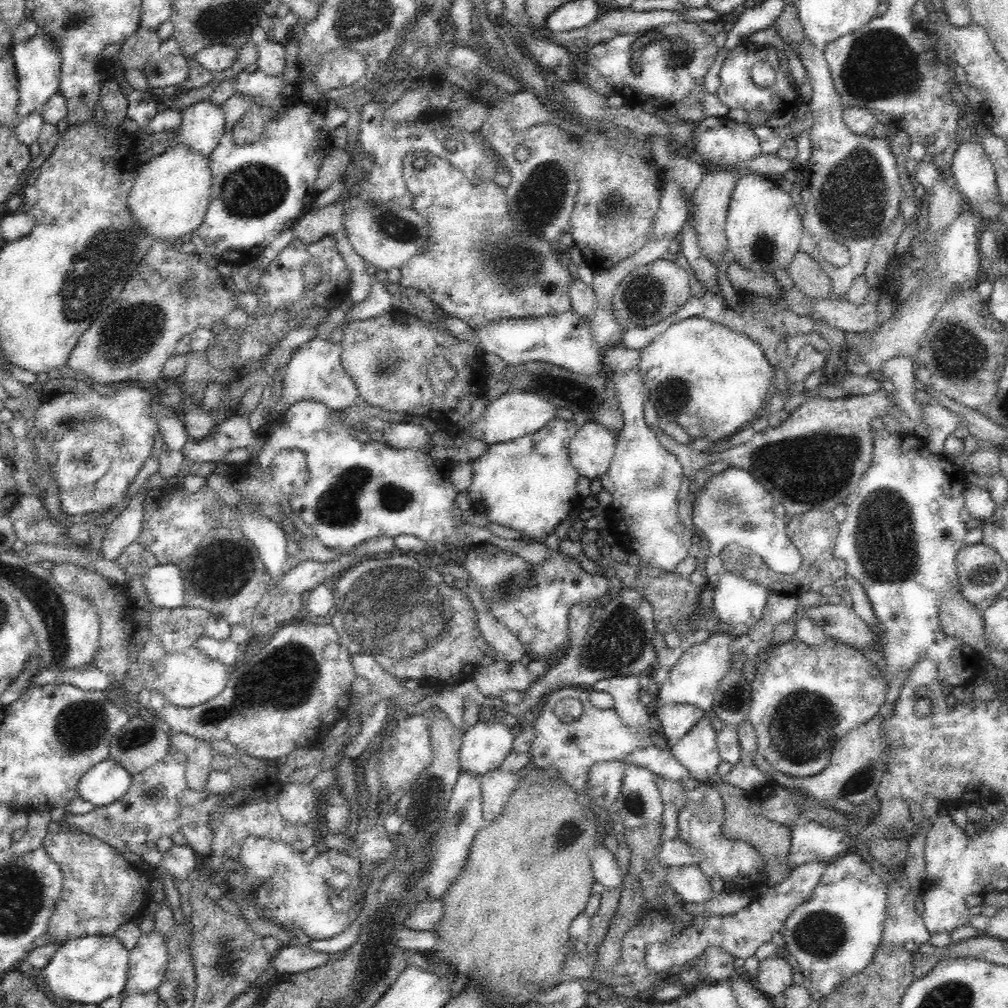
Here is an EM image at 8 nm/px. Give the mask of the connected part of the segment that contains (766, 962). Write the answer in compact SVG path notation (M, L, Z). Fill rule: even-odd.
M768 957L759 963L758 989L770 999L783 994L793 984L793 972L785 957Z

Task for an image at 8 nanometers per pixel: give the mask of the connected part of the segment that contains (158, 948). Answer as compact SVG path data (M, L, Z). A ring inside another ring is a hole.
M156 932L142 933L138 944L129 950L125 996L157 992L168 965L166 939Z

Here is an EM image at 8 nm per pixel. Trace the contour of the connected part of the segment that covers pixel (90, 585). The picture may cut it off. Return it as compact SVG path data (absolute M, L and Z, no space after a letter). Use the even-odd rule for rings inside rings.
M61 563L56 565L52 572L54 582L58 586L77 592L80 596L85 596L97 608L101 626L99 644L91 664L108 675L112 684L122 681L127 676L128 665L132 662L133 653L128 647L128 641L136 635L137 631L132 620L135 617L138 606L128 597L127 586L110 584L103 576L100 576L93 570L86 569L82 565Z

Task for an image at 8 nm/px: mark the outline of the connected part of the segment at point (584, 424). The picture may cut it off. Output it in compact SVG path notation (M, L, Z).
M581 420L568 446L569 457L579 476L600 479L609 469L616 448L616 437L593 420Z

